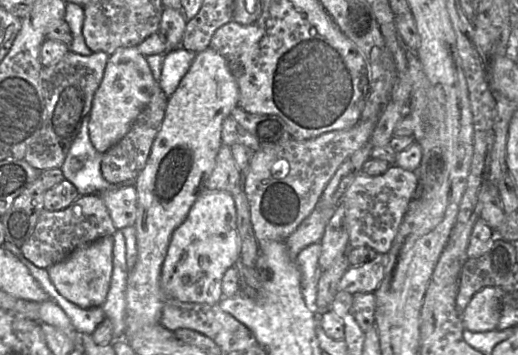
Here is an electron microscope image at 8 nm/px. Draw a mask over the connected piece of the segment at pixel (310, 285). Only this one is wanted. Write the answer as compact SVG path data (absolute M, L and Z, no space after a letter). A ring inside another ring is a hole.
M314 243L301 250L295 257L302 274L303 296L306 303L309 300L315 303L317 283L322 272L318 263L321 250L321 244Z

